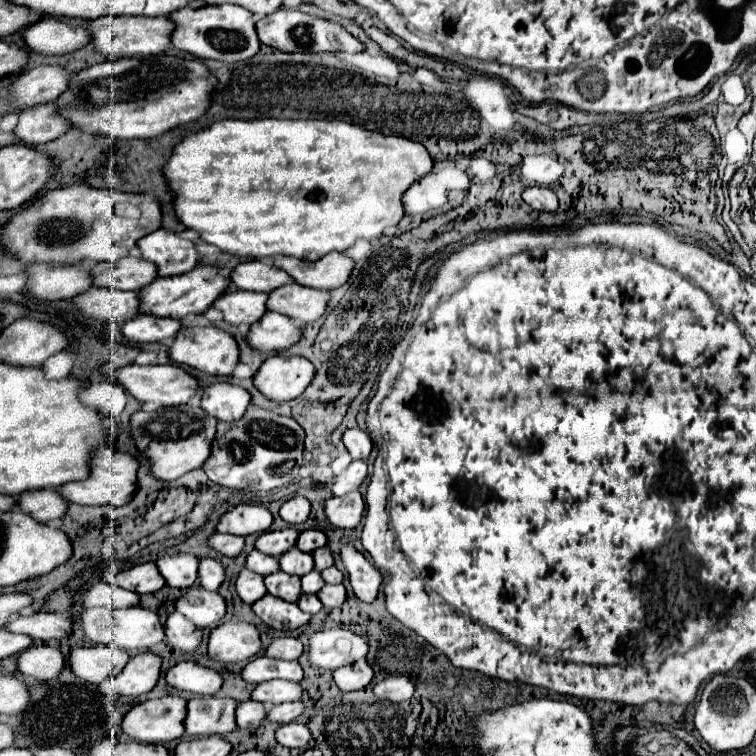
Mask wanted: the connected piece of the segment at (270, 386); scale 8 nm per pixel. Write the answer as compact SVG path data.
M275 354L255 374L255 386L271 400L293 400L313 382L315 366L305 356Z

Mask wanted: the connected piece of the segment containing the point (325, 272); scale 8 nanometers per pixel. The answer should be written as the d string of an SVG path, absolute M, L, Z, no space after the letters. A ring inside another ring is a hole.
M329 252L317 262L297 260L291 256L275 256L273 264L293 276L297 284L317 290L333 290L343 286L355 268L353 258L341 252Z

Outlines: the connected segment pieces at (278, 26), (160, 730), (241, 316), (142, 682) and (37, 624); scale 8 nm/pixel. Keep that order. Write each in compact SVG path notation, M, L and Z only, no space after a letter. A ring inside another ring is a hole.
M281 8L269 16L263 16L257 20L257 32L259 32L259 40L263 44L269 44L281 52L335 52L335 50L341 50L341 52L363 52L365 46L355 38L351 36L343 26L339 26L337 22L331 22L331 20L325 20L325 18L317 18L317 16L311 16L311 14L303 14L299 10L287 10L287 8ZM329 34L333 34L337 38L337 48L333 48L331 40L329 40Z
M163 696L131 708L123 718L123 732L143 744L165 744L185 736L187 700L181 696Z
M229 290L225 292L213 308L223 312L223 320L235 326L249 326L261 320L267 312L267 296L261 292L247 292L247 290Z
M143 652L137 654L135 658L129 660L129 664L117 674L111 676L101 684L103 694L123 694L123 696L141 696L151 692L161 676L161 656L153 652Z
M35 612L31 616L19 616L5 628L9 632L33 636L33 640L59 640L71 634L71 618L59 612Z

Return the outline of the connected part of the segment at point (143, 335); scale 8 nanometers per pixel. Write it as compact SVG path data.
M143 314L137 316L137 320L129 320L121 328L121 332L133 342L161 342L161 340L175 338L179 328L181 328L181 320Z

